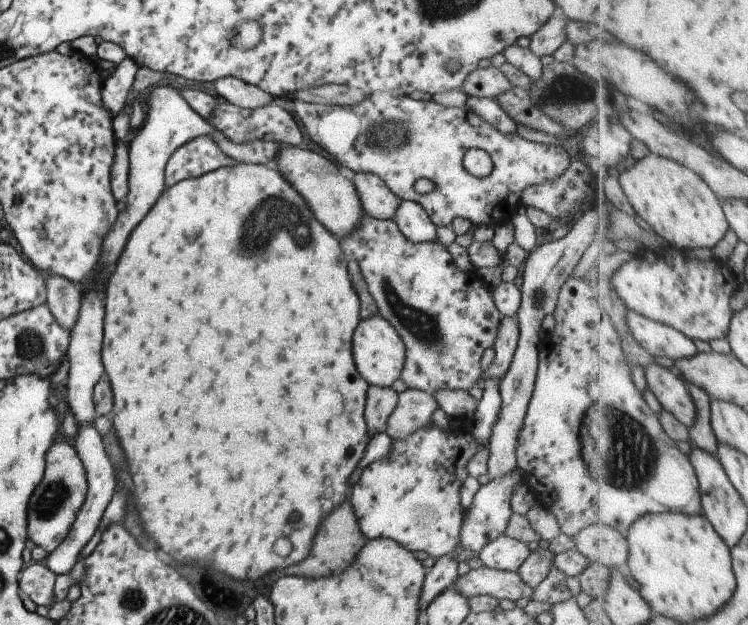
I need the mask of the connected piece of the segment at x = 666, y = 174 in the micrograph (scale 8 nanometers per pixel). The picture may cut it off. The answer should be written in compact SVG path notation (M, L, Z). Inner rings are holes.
M650 153L634 163L624 165L614 173L614 177L623 187L629 202L637 211L638 218L682 252L688 254L693 248L712 249L723 240L723 236L727 236L730 222L727 220L726 211L723 205L719 204L715 191L711 190L707 182L695 174L694 170L689 170L667 157Z

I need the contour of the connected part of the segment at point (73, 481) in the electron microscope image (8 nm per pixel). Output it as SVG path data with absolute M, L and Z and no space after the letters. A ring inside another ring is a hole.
M53 441L53 444L47 448L44 463L41 482L35 486L31 500L27 502L26 538L43 548L47 554L51 554L67 536L85 500L87 480L85 480L83 464L71 444Z

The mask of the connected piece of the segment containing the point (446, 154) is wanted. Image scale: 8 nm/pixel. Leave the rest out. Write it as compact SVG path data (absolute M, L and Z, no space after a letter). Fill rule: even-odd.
M394 90L370 93L370 95L367 96L363 102L353 104L353 106L311 104L311 102L303 101L295 102L293 112L295 112L295 116L299 118L299 122L301 122L303 128L305 128L305 132L311 141L323 148L327 154L333 156L333 160L335 160L337 164L341 164L341 166L345 166L345 168L349 168L349 170L352 170L353 172L369 172L371 174L375 174L375 176L379 177L385 183L385 186L387 186L387 188L394 195L396 195L399 200L411 200L413 202L417 202L417 204L420 204L421 208L427 213L427 216L431 219L431 222L435 226L448 226L453 218L459 217L469 220L474 227L495 227L497 224L501 224L501 222L510 219L513 210L515 210L517 206L523 204L520 200L520 196L521 192L527 189L527 186L551 182L553 178L557 178L557 176L559 176L559 174L565 170L568 162L570 161L570 157L565 150L565 147L562 145L557 144L557 146L549 146L549 144L541 144L536 141L523 140L523 138L521 138L521 136L518 134L501 134L501 132L499 132L495 126L491 126L491 124L487 124L485 120L481 120L481 118L479 118L475 112L469 112L465 105L461 106L461 108L443 108L443 106L439 106L439 104L433 102L432 99L423 101L412 100L408 95L401 96L401 94L397 94L397 91ZM469 148L483 149L489 155L492 169L487 176L484 176L483 178L475 178L475 176L471 176L471 174L467 174L467 172L463 170L461 158L463 158L465 150L469 150ZM419 178L431 180L431 182L436 185L435 191L427 194L419 194L415 192L413 190L413 183Z

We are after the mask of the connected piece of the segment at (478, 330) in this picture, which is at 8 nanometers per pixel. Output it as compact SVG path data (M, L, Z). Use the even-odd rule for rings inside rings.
M363 214L355 232L337 238L343 256L353 256L365 286L375 301L377 313L385 318L404 344L404 363L400 379L406 388L421 390L430 395L435 390L463 390L468 392L475 380L482 378L479 360L483 351L492 348L500 314L488 288L477 280L469 280L459 270L447 249L435 242L409 242L399 232L393 220L379 220Z

